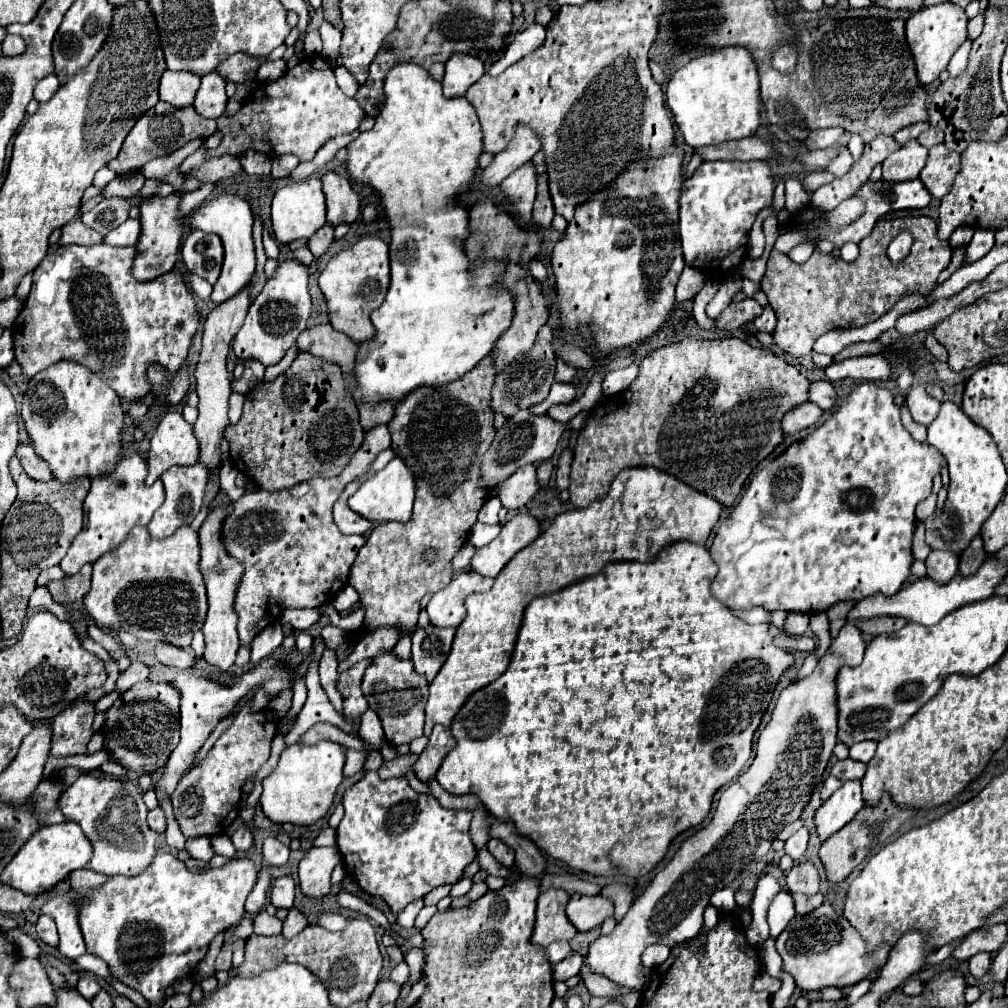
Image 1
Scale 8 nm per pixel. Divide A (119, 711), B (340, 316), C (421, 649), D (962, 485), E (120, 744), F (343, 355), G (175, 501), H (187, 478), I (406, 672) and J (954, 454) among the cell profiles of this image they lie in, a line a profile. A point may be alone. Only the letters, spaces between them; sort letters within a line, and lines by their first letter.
A E
B
C
D J
F
G H
I

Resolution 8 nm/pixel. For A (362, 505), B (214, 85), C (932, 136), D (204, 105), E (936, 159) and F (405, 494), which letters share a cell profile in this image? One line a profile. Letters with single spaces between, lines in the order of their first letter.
A F
B D
C
E

